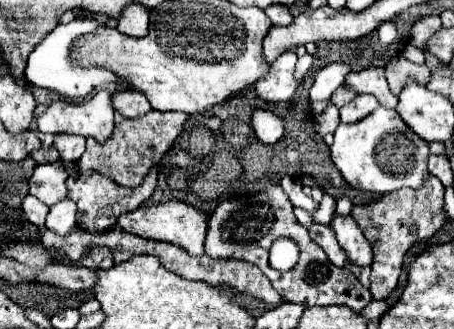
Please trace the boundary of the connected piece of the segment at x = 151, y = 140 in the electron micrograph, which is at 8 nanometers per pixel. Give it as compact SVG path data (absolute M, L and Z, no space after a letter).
M149 111L145 117L137 117L129 121L127 117L121 117L115 113L115 131L105 145L97 145L97 141L87 141L87 149L83 157L79 159L79 171L81 179L89 177L89 173L99 173L111 181L115 181L121 187L139 187L149 173L151 167L159 165L161 157L173 147L175 139L183 131L183 125L187 121L187 113L181 111Z

